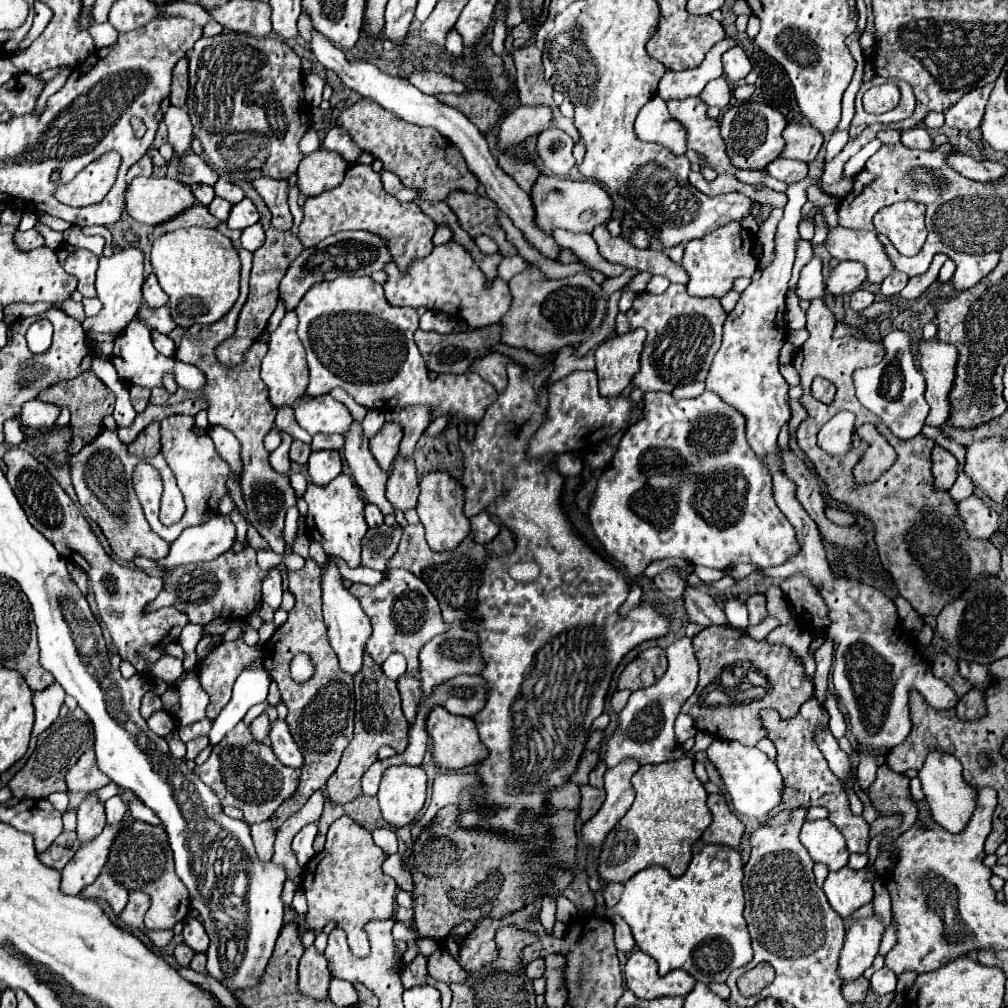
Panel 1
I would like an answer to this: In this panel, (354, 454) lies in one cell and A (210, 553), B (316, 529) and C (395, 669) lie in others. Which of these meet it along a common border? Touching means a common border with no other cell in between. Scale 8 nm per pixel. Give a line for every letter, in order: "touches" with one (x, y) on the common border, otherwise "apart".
A: apart
B: touches (357, 486)
C: apart

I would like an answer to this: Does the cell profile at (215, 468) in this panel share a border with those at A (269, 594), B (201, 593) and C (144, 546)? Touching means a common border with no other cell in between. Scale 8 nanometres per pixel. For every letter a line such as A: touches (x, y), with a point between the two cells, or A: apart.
A: apart
B: apart
C: touches (157, 534)

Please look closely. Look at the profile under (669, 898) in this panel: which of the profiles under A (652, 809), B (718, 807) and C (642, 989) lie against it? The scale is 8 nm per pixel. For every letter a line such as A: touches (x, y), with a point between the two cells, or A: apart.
A: touches (666, 867)
B: touches (719, 843)
C: touches (668, 971)

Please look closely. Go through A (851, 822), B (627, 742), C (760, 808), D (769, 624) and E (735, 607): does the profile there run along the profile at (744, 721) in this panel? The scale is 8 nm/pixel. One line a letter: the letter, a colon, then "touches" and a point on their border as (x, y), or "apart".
A: touches (779, 713)
B: touches (689, 696)
C: touches (736, 741)
D: touches (753, 637)
E: touches (736, 628)

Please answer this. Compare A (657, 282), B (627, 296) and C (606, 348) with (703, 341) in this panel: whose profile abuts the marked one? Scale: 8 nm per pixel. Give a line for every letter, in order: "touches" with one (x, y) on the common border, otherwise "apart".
A: touches (660, 293)
B: touches (633, 304)
C: touches (641, 352)

